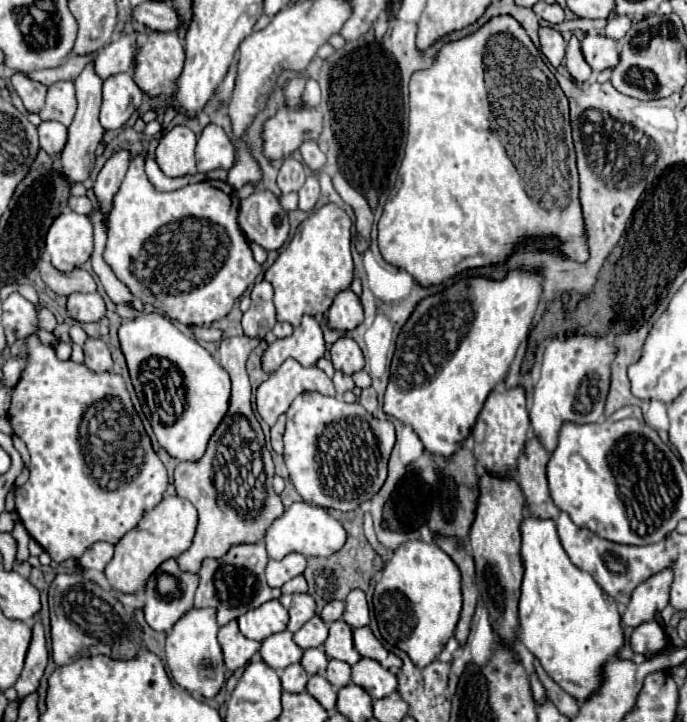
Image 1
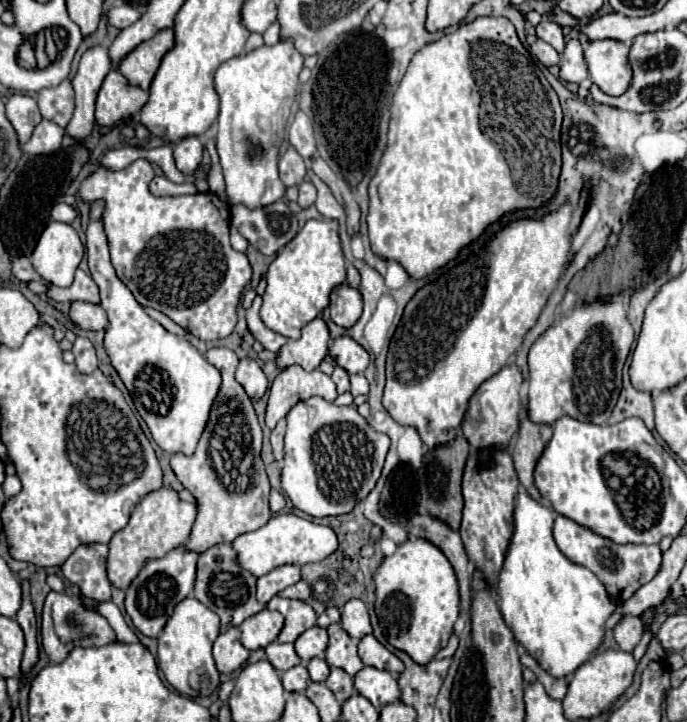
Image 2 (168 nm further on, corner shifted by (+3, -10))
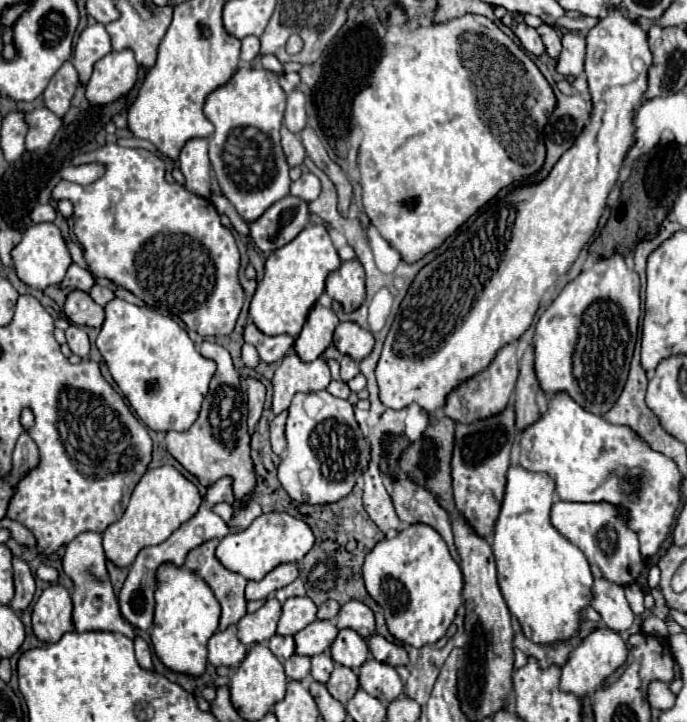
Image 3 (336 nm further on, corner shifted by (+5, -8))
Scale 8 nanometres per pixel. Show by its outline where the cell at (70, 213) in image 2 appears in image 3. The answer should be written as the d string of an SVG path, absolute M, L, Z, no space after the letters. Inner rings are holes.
M36 204L32 210L30 210L30 220L34 222L34 224L38 224L38 222L54 222L54 218L56 218L56 210L50 206L50 204Z

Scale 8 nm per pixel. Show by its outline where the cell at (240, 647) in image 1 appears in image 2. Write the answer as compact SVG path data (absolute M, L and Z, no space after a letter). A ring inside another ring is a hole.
M232 628L224 634L220 634L214 642L214 660L216 668L222 674L232 674L238 668L242 668L250 656L250 652L240 644L238 640L238 628Z

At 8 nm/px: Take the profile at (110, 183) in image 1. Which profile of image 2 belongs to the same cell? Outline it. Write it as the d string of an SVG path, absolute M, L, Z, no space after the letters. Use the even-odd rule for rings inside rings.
M104 200L92 202L86 226L86 250L90 276L100 288L100 306L108 314L104 348L120 380L128 388L136 410L148 424L154 442L168 454L192 456L206 428L210 408L218 396L222 384L220 372L186 338L170 334L152 320L136 302L132 292L120 282L110 264L102 214Z

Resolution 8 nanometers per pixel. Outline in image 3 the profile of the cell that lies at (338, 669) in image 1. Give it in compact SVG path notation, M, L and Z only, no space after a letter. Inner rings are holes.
M340 664L334 666L334 672L332 672L330 680L326 682L328 692L330 692L336 700L340 700L342 704L346 704L346 702L356 694L358 686L360 686L360 684L358 684L356 672L350 670L350 668L346 668L346 666L340 666Z

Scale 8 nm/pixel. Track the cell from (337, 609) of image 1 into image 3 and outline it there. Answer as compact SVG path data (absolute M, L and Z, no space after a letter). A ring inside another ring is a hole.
M326 600L322 606L318 606L318 620L332 620L338 616L340 604L336 600Z

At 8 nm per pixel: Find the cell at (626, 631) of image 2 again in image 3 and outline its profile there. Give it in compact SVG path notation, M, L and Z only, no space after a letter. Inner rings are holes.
M594 578L590 606L596 612L600 612L604 624L608 628L614 628L616 632L628 630L634 622L634 614L632 614L630 606L626 604L622 586L616 582L610 582L606 578Z

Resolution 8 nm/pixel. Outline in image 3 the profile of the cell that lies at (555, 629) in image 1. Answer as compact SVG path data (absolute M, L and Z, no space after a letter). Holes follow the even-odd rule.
M512 464L506 476L500 516L492 532L492 552L502 596L526 638L538 644L576 636L582 618L580 610L590 604L592 572L588 560L578 546L552 526L550 508L554 502L554 480L548 474L530 472Z

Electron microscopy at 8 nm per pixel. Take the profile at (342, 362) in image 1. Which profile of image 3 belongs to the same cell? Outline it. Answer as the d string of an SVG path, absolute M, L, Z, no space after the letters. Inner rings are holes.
M342 322L334 330L334 346L342 352L352 356L356 362L366 358L374 348L374 336L360 328L356 322Z

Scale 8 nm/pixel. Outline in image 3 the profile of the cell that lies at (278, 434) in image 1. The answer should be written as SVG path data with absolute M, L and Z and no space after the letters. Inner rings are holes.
M282 412L270 422L270 442L272 442L272 450L276 454L284 454L284 450L286 450L286 438L284 438L286 416L288 416L288 412Z

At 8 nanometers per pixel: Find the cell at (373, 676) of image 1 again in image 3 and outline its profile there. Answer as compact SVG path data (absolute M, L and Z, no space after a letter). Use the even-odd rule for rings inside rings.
M368 660L366 664L362 664L362 668L358 670L358 678L360 686L370 696L382 702L392 702L404 692L404 684L394 666L378 660Z

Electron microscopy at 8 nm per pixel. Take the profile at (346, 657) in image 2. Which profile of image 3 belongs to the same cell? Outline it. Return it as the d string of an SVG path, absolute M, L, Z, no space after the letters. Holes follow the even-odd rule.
M340 630L330 648L330 654L332 654L334 662L356 670L368 660L370 650L362 636L358 636L356 632L350 632L350 630Z

